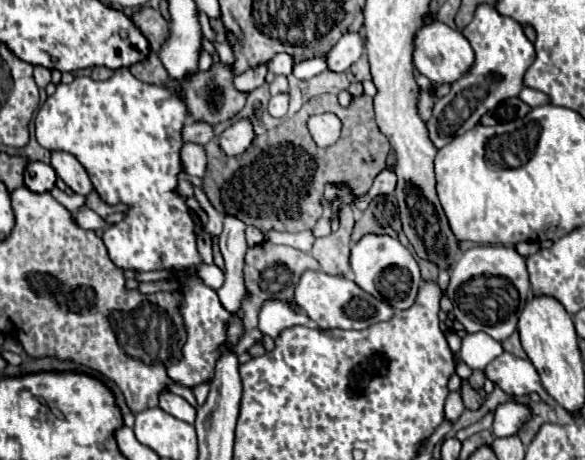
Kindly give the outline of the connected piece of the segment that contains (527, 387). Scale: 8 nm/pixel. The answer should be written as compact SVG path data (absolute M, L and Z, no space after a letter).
M503 353L485 367L485 377L495 385L499 385L509 397L539 393L543 401L549 402L550 397L541 385L537 369L527 359L519 359L511 353Z

